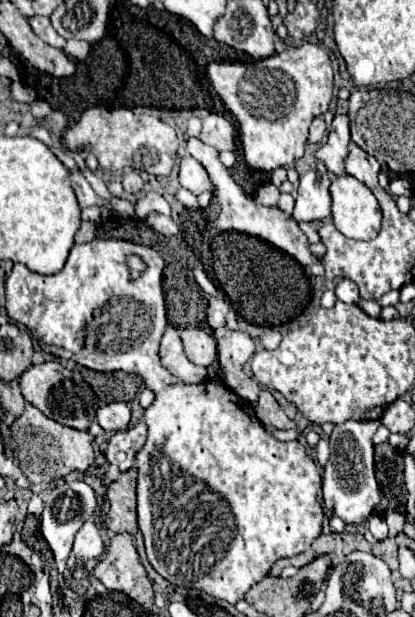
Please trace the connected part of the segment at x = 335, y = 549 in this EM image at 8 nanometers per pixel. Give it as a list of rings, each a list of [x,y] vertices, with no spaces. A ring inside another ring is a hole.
[[[329,533],[329,535],[319,535],[315,539],[315,543],[301,555],[295,555],[295,557],[287,557],[287,559],[279,559],[273,569],[271,569],[271,575],[273,577],[279,577],[283,567],[287,565],[295,565],[295,567],[303,567],[307,563],[311,563],[313,559],[317,559],[319,555],[327,553],[331,557],[331,569],[335,569],[341,559],[353,551],[353,549],[359,549],[359,551],[365,551],[365,539],[363,535],[353,535],[353,533]]]

